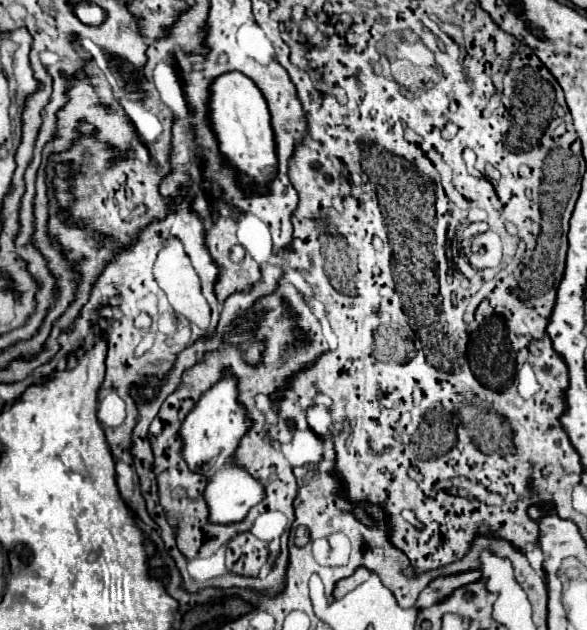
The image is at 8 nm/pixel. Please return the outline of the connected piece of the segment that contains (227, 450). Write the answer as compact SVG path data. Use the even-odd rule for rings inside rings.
M223 370L223 378L199 398L179 430L183 442L183 460L187 462L191 472L203 474L207 478L203 498L209 508L209 522L213 524L241 522L245 520L249 510L265 498L265 486L257 478L253 478L243 466L239 466L235 458L235 450L241 438L253 426L253 422L247 418L245 406L239 402L237 384L239 380L229 370Z

